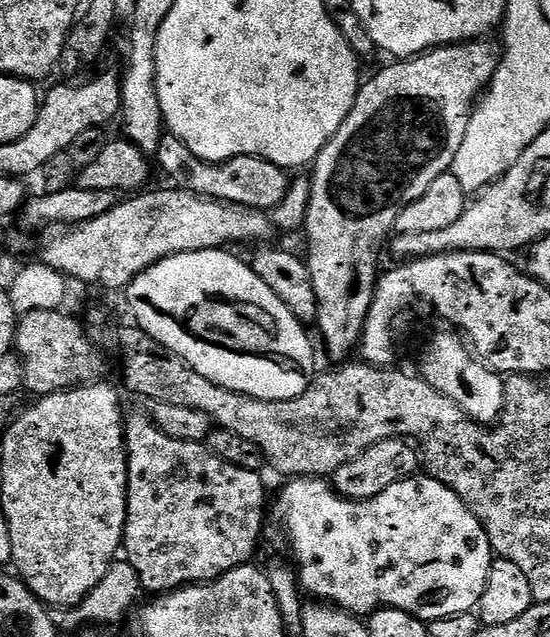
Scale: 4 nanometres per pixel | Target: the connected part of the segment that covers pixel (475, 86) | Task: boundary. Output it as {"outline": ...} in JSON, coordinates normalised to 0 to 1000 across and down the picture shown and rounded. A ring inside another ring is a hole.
{"outline":[[[895,61],[804,71],[756,89],[715,94],[705,99],[713,102],[687,110],[671,127],[667,122],[656,132],[644,168],[636,168],[636,181],[629,181],[622,199],[615,199],[593,231],[585,231],[565,261],[564,325],[556,331],[549,366],[560,370],[556,408],[571,444],[571,463],[578,463],[578,495],[571,510],[582,515],[589,548],[611,565],[605,568],[631,568],[638,562],[633,559],[655,546],[684,462],[684,414],[691,410],[691,389],[696,385],[700,389],[718,361],[724,338],[745,325],[753,312],[765,309],[796,275],[820,267],[825,243],[833,243],[833,231],[840,231],[840,218],[847,218],[847,199],[860,170],[876,141],[898,124],[898,111],[909,97],[911,72],[887,63]]]}

